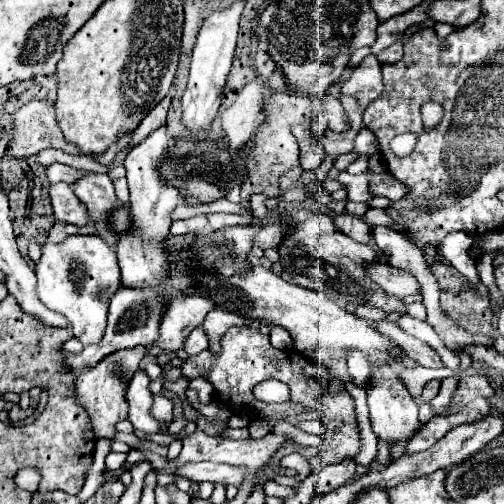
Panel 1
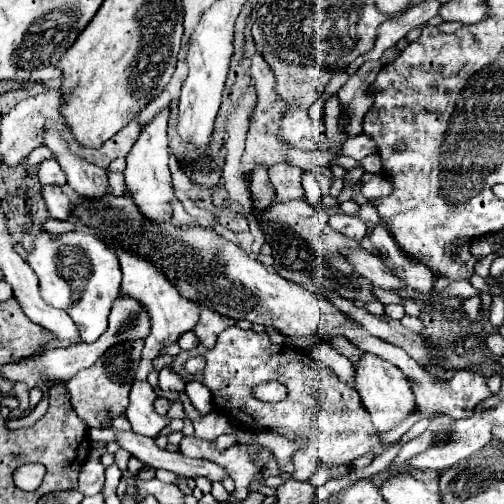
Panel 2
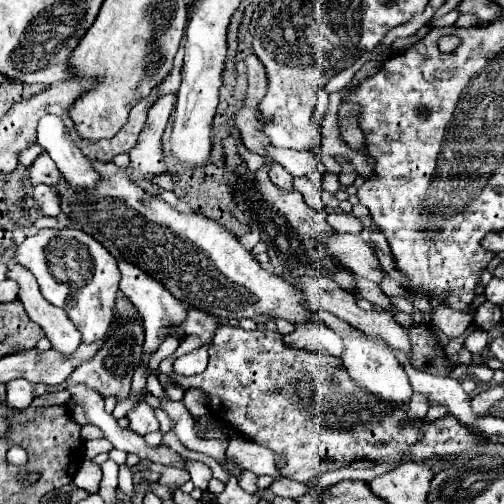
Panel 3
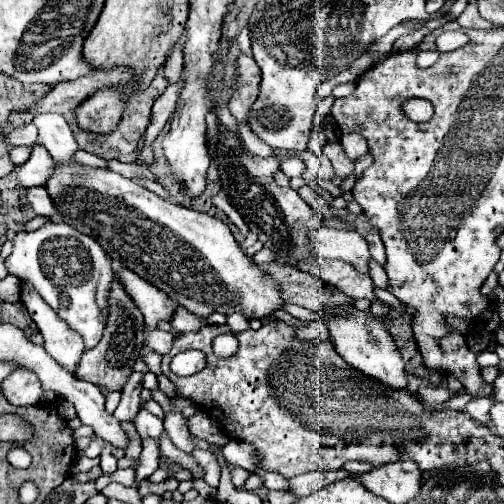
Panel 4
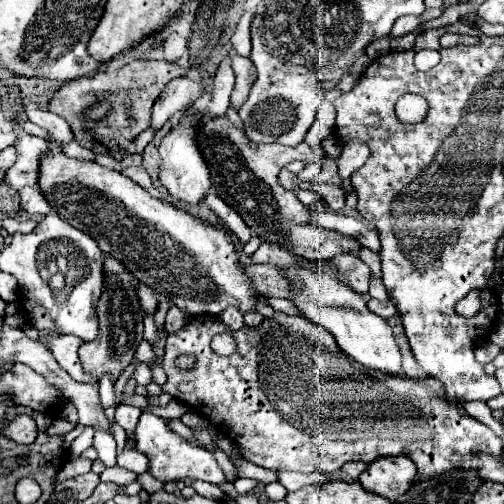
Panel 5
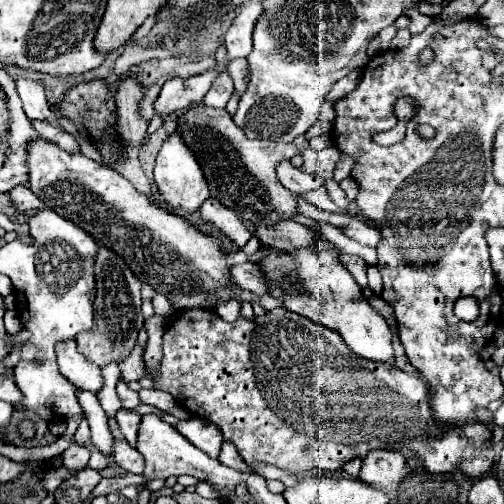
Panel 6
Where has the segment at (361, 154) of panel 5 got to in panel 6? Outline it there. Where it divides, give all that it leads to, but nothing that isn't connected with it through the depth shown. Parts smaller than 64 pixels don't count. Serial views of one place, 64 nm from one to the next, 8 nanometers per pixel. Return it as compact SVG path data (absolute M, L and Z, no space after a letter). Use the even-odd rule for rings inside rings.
M340 156L338 164L336 164L336 172L334 172L334 180L340 182L344 178L350 176L350 170L352 170L352 164L356 164L356 160L352 160L352 156Z

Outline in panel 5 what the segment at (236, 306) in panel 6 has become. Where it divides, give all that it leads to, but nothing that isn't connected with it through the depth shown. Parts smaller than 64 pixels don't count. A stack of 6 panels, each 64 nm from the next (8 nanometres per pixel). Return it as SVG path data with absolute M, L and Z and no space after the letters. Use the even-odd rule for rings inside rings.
M226 308L226 310L220 314L220 320L222 320L232 332L236 332L236 330L240 330L240 328L244 326L242 312L238 312L238 308Z

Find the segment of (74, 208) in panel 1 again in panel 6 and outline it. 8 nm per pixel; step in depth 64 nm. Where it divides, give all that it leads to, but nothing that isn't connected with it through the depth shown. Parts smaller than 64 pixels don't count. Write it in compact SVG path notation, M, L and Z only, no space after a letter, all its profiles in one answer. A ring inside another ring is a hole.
M16 186L14 190L10 190L10 196L12 196L12 202L14 206L20 210L20 212L36 212L36 210L42 210L46 208L44 202L28 188L28 186Z

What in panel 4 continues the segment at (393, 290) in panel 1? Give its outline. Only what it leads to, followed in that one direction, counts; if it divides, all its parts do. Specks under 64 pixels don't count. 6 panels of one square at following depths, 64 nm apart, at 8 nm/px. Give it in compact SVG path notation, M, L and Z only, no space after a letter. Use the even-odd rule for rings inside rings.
M320 228L310 232L310 244L318 258L336 258L352 264L362 274L370 274L368 270L368 244L354 230L338 230L338 228Z

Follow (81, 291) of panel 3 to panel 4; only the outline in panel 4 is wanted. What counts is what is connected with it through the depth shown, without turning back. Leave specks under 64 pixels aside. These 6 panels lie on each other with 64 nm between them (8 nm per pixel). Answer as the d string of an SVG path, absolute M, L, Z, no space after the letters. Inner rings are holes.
M48 222L36 232L20 232L16 236L14 252L6 260L6 268L10 274L30 280L60 318L84 338L86 348L94 348L100 342L108 316L108 288L112 288L116 274L112 258L96 240L64 222Z

